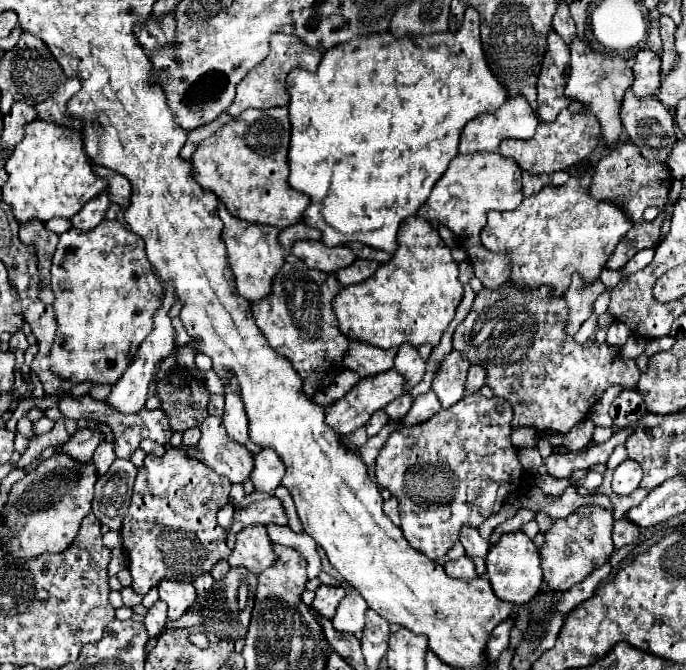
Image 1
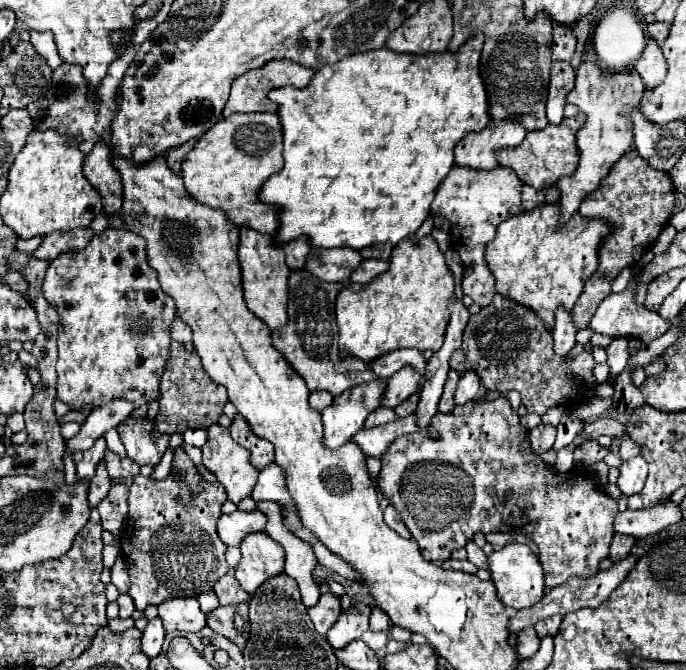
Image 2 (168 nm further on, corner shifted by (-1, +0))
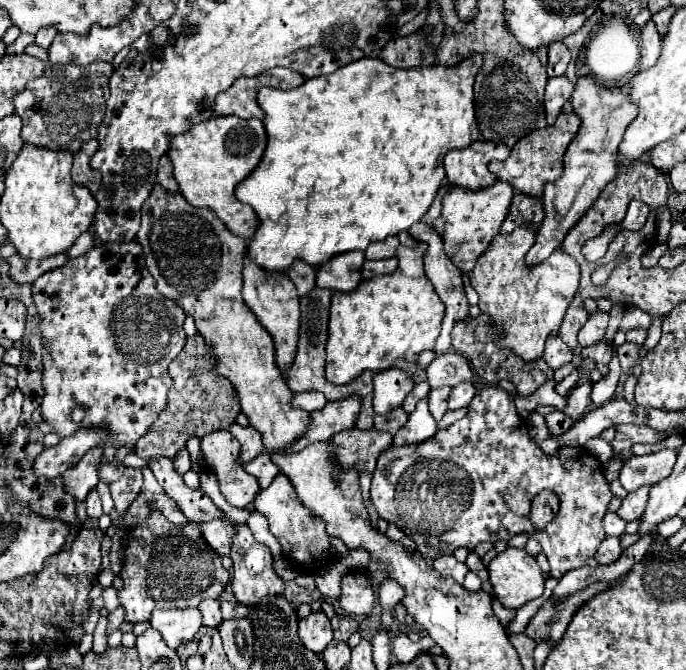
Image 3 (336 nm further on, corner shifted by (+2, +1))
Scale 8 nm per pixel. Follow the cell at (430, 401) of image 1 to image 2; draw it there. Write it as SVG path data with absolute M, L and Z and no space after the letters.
M412 414L406 418L398 418L398 422L390 422L390 424L382 424L376 428L362 428L360 432L354 434L354 442L362 448L362 452L366 456L374 456L380 458L384 454L384 450L392 444L394 438L404 436L404 434L412 434L418 430L418 424L414 422Z

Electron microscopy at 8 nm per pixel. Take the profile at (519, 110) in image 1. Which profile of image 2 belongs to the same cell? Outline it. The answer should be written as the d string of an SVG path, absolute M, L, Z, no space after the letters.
M490 122L480 134L468 134L454 148L454 164L472 170L492 170L496 166L496 150L520 146L526 130L516 122Z

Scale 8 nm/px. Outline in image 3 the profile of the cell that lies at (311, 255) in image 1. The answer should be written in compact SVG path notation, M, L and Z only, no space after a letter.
M363 251L339 253L331 261L317 267L317 287L331 291L351 291L361 283L361 265L365 261Z

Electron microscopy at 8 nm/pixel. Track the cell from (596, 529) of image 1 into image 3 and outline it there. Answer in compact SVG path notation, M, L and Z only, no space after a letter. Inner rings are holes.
M485 387L477 391L471 401L471 413L453 425L439 429L435 437L419 445L401 445L387 447L377 459L377 469L371 481L371 503L377 509L379 517L389 523L395 523L407 535L419 535L423 539L413 539L417 551L425 559L437 559L441 555L453 555L457 547L469 551L483 541L509 541L513 535L525 531L539 541L543 553L549 561L549 577L561 579L567 571L587 565L587 559L593 557L607 537L603 533L603 513L611 501L609 483L603 477L601 463L587 451L579 447L559 447L555 455L545 455L535 441L531 441L523 419L515 411L515 403L509 399L509 393L497 387ZM551 489L559 497L559 511L545 529L535 529L531 523L531 503L537 493Z

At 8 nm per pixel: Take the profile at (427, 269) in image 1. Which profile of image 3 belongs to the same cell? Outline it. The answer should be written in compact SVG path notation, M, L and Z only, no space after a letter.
M415 243L415 247L403 247L397 251L397 269L391 275L373 277L371 281L361 281L355 291L335 291L331 299L331 317L329 317L329 339L327 339L327 365L325 377L335 385L345 385L351 379L359 377L365 369L383 371L389 369L395 359L417 361L419 353L435 347L435 339L441 331L443 321L443 303L435 293L431 281L427 281L423 269L423 253L427 247Z

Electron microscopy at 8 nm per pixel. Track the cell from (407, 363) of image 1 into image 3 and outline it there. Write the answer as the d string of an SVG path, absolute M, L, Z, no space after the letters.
M387 369L373 377L373 409L379 415L389 413L395 407L401 407L403 399L413 389L413 379L401 369Z

